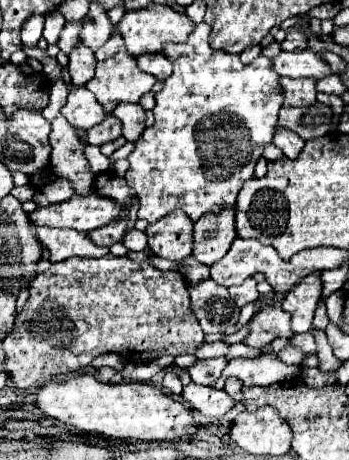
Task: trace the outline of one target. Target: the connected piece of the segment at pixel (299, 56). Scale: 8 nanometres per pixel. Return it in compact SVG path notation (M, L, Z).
M310 50L280 52L276 58L272 58L272 68L278 76L288 76L288 78L300 78L300 76L320 78L332 74L330 66L320 58L320 54L314 54Z

